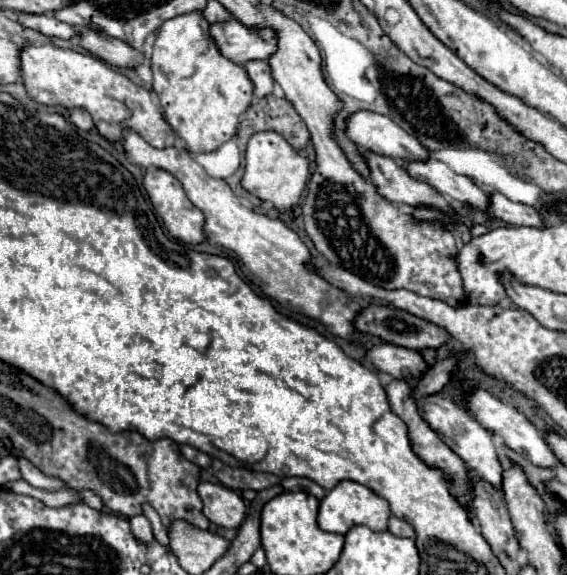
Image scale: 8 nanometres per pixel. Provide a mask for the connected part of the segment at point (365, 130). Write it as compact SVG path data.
M360 110L348 120L348 138L354 140L362 150L394 158L398 162L418 160L424 162L430 156L430 150L418 142L412 134L406 134L394 120Z

